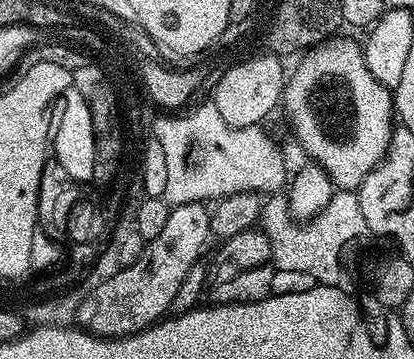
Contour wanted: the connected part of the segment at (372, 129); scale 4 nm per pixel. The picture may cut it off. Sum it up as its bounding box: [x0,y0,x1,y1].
[283,38,395,190]

